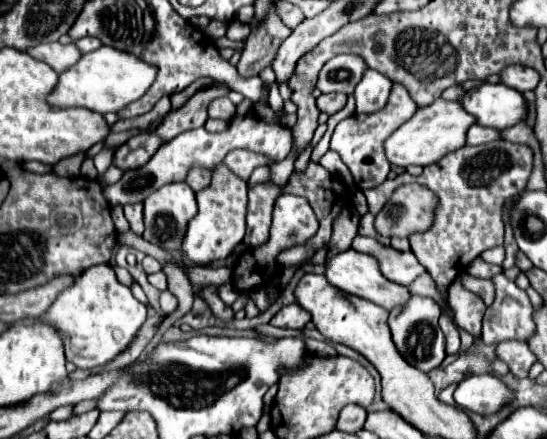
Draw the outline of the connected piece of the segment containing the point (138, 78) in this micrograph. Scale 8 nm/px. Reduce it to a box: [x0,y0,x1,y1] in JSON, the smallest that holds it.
[48,46,156,112]

